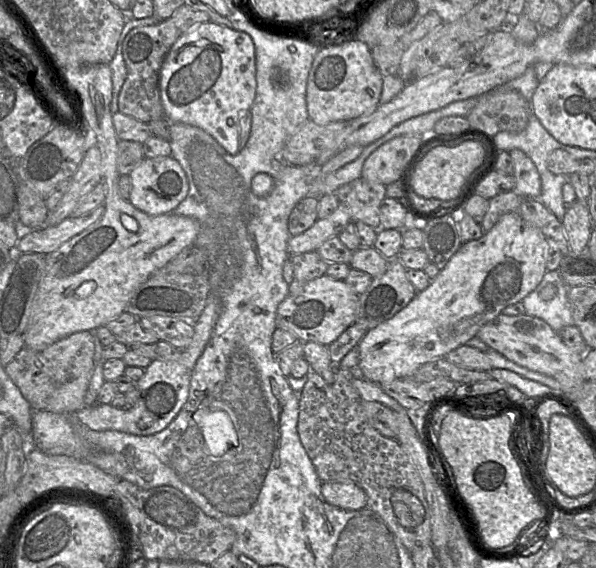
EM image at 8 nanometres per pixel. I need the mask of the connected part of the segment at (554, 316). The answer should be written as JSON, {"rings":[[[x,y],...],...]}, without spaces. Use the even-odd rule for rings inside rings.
{"rings":[[[559,270],[547,271],[536,289],[522,299],[525,314],[542,319],[556,332],[574,325],[568,289]],[[549,283],[556,287],[556,295],[553,299],[545,301],[541,298],[540,292]]]}

